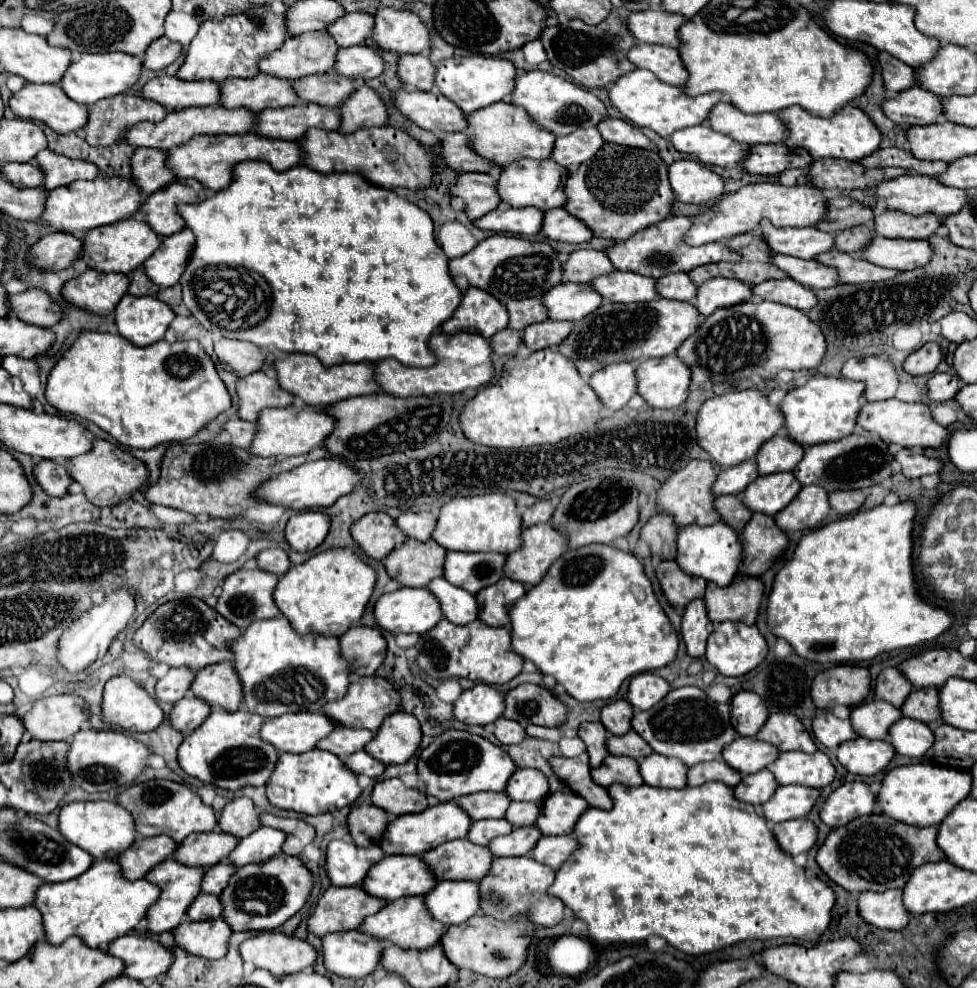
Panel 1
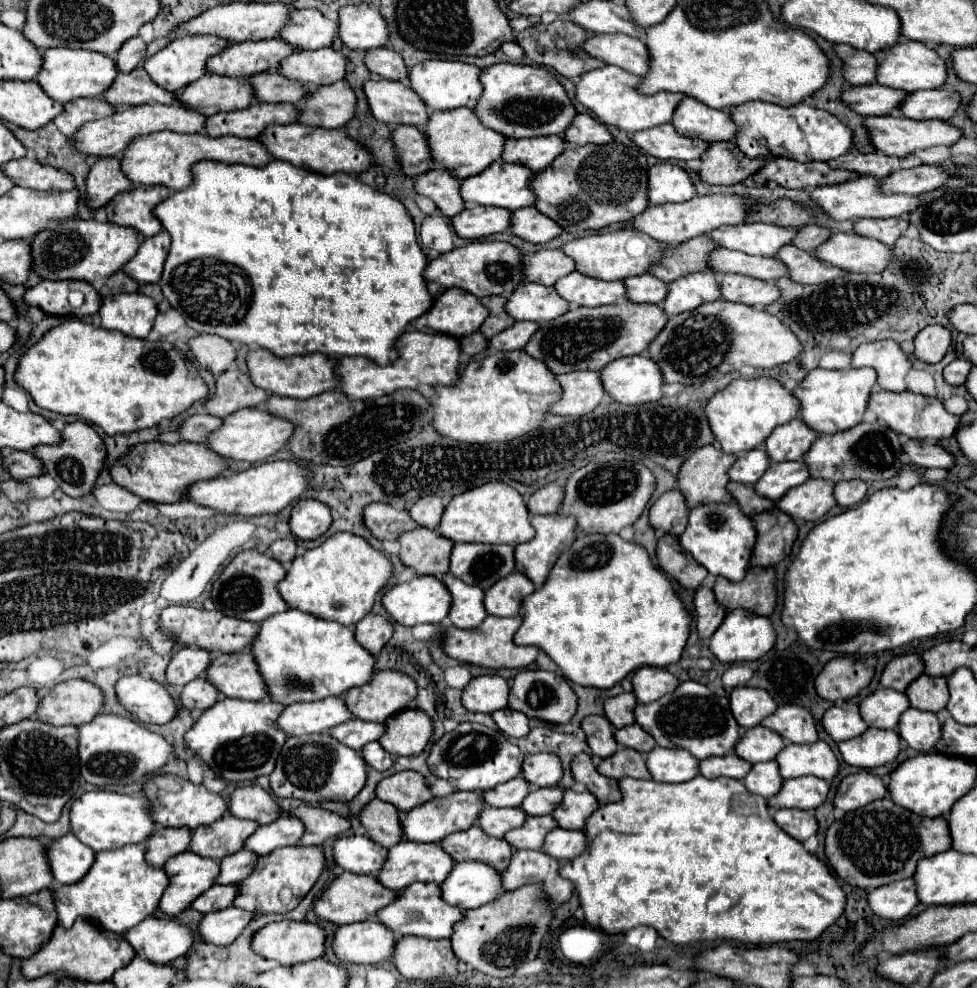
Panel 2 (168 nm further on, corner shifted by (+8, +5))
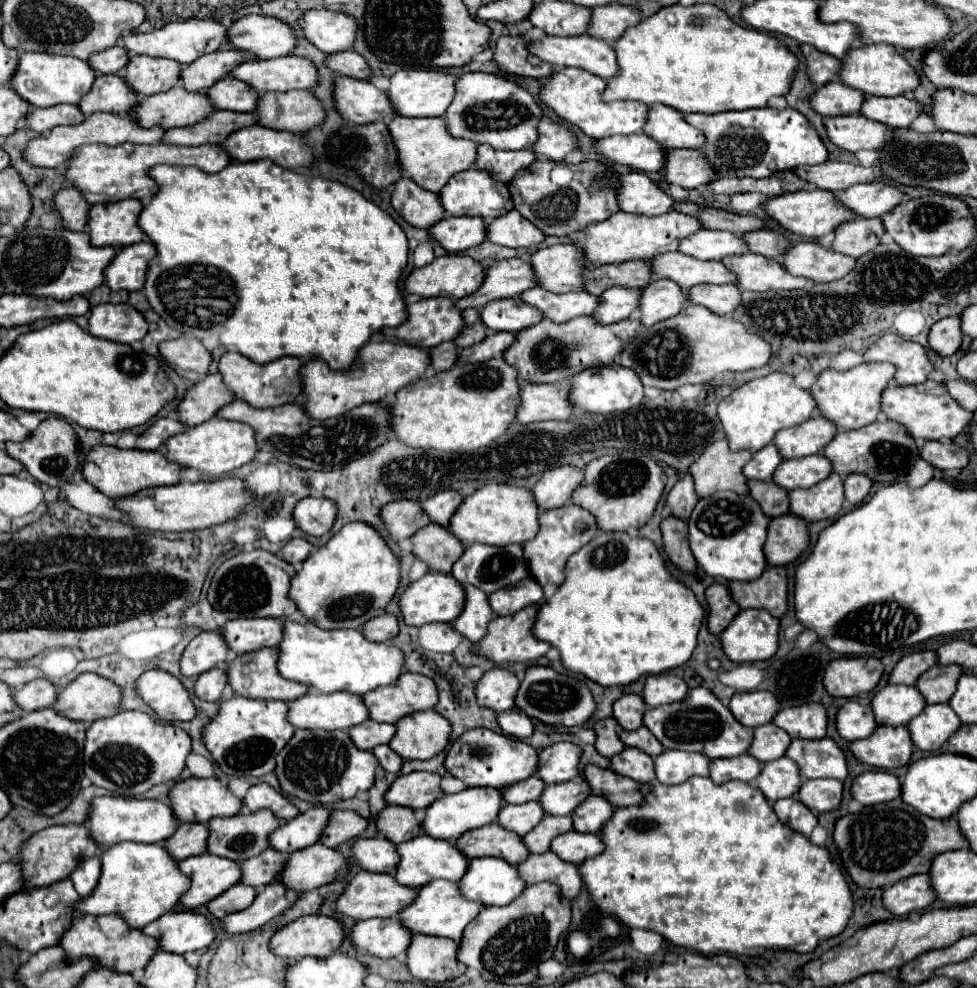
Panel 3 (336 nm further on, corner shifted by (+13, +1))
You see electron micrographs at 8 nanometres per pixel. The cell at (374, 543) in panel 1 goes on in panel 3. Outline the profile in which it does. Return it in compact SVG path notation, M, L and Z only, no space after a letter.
M396 500L382 508L382 518L392 540L410 538L420 528L428 526L428 514L422 512L418 500Z

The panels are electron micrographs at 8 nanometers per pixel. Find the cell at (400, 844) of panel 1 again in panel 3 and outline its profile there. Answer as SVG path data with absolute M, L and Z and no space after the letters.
M466 788L458 794L444 794L432 806L428 806L422 828L432 838L458 840L468 830L496 822L502 804L504 804L504 798L500 796L500 790L496 788Z

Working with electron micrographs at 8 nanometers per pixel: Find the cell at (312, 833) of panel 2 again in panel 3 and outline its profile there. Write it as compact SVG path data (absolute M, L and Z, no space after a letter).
M334 810L330 816L330 824L324 830L322 844L328 848L336 848L342 842L354 840L368 828L368 820L352 810Z

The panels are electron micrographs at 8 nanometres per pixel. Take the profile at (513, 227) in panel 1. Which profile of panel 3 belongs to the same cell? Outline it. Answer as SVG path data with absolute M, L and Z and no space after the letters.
M448 216L434 224L428 234L450 254L464 252L484 242L484 220L474 216Z

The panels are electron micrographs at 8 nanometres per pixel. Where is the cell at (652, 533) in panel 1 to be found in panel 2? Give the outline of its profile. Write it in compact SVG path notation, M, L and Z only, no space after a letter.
M679 490L665 492L649 510L649 526L663 534L679 536L687 526L687 506Z

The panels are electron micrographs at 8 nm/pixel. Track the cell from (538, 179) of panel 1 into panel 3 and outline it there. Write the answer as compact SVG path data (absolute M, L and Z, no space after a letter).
M470 168L470 170L464 170L460 174L454 174L448 180L448 184L440 190L438 198L440 198L442 208L450 216L480 216L484 220L494 220L494 218L504 216L508 210L514 208L512 196L508 192L508 186L502 184L502 182L492 180L488 172L482 172L482 170L476 170L476 168Z

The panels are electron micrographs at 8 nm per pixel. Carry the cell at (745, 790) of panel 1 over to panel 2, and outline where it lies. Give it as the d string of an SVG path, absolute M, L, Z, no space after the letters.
M773 760L771 762L759 762L759 764L755 764L751 768L751 772L743 778L745 788L751 794L759 794L763 798L773 796L781 788L781 782L783 782L783 778L779 776L777 762L773 764Z

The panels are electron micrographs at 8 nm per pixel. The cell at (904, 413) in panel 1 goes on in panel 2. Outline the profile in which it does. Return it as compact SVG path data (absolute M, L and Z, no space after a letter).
M873 392L869 396L869 404L867 408L871 412L877 414L879 420L883 420L889 428L893 428L893 432L907 436L907 438L917 438L917 440L941 440L941 438L949 438L955 434L955 430L959 428L959 416L949 414L943 404L937 398L931 396L921 396L921 394L913 394L913 392Z

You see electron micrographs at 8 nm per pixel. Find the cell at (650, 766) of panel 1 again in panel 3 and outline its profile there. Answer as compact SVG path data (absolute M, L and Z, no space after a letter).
M664 750L656 756L656 778L662 784L680 784L690 776L708 776L710 774L708 756L700 752L682 752L682 750Z

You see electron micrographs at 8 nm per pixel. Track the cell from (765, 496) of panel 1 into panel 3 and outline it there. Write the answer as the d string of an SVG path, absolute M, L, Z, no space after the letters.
M814 454L806 458L784 460L774 472L772 480L786 490L794 490L794 488L810 488L820 480L828 478L830 474L832 462L822 454Z

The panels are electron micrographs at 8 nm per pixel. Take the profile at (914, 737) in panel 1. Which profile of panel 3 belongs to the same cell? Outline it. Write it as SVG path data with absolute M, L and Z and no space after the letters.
M932 704L924 712L908 722L912 742L920 750L940 750L948 738L960 728L960 718L952 712L950 704Z

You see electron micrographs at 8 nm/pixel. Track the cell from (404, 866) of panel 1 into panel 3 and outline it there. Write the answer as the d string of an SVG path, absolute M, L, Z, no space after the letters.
M420 834L414 840L402 842L398 844L398 852L400 852L400 866L396 870L396 880L404 886L410 888L422 888L424 884L430 884L436 878L444 878L444 880L460 880L460 876L464 876L464 872L468 870L468 856L460 856L460 852L456 852L452 842L444 842L444 840L436 840L428 834Z

